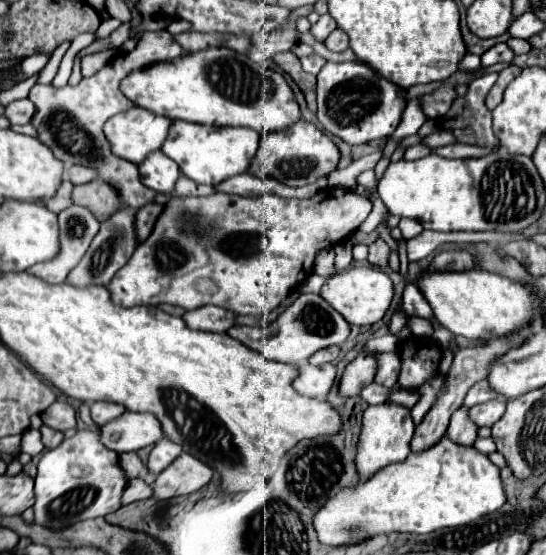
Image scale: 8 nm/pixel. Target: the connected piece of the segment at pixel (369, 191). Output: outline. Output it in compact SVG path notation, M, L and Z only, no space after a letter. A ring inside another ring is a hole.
M368 169L368 171L364 171L362 175L359 175L357 178L357 183L358 185L364 185L364 187L366 187L366 197L372 201L372 195L374 195L374 187L376 187L376 183L378 183L374 169Z

